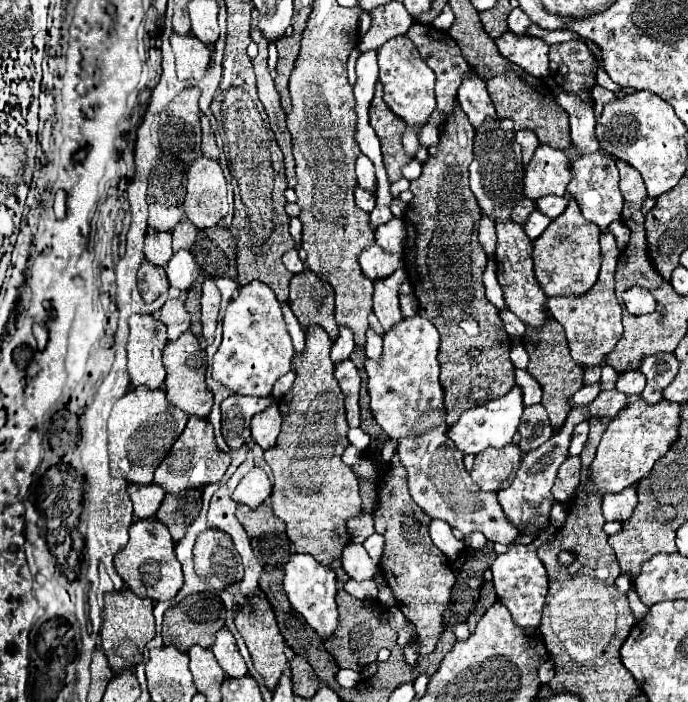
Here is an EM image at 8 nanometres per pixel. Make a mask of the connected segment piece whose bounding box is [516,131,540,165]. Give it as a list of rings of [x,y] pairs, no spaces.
[[[518,131],[516,141],[522,145],[522,159],[524,159],[524,165],[526,165],[530,155],[534,153],[534,149],[540,145],[540,141],[532,131]]]

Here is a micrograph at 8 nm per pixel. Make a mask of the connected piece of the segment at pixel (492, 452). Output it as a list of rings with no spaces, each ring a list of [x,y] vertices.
[[[508,443],[506,447],[500,449],[488,447],[486,451],[476,455],[470,477],[482,491],[496,493],[510,487],[520,461],[522,461],[522,451],[518,443]]]

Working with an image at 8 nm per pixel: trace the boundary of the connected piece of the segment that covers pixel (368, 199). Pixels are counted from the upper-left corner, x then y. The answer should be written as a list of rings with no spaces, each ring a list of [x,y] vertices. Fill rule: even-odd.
[[[356,189],[356,205],[362,209],[362,211],[366,211],[366,213],[370,213],[372,209],[374,209],[374,205],[376,205],[376,199],[374,199],[374,195],[372,193],[368,193],[368,191],[364,191],[364,189]]]

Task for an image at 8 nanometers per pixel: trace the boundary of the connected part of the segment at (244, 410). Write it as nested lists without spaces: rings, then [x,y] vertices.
[[[230,395],[222,401],[222,435],[232,451],[246,445],[246,441],[250,439],[252,415],[264,411],[270,403],[274,403],[272,397],[258,399],[242,395]]]

